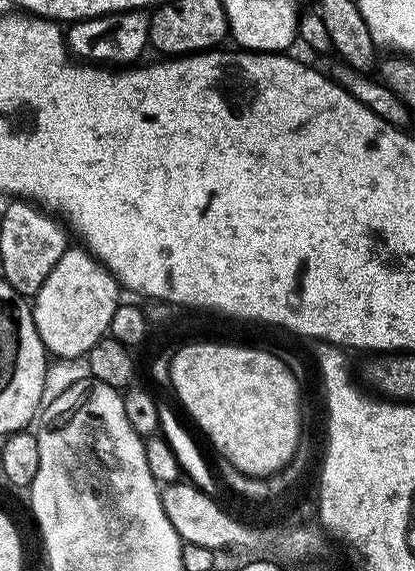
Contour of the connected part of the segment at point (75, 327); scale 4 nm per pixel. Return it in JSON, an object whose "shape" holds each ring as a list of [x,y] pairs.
{"shape":[[[67,246],[64,257],[60,257],[60,261],[56,261],[56,269],[52,269],[52,273],[48,273],[48,281],[44,281],[38,294],[33,296],[34,324],[40,333],[40,341],[46,346],[46,350],[51,356],[59,355],[62,359],[74,359],[77,355],[78,358],[85,357],[92,349],[92,345],[107,338],[113,314],[118,309],[119,280],[101,258],[95,257],[89,250],[87,251],[82,247]]]}

